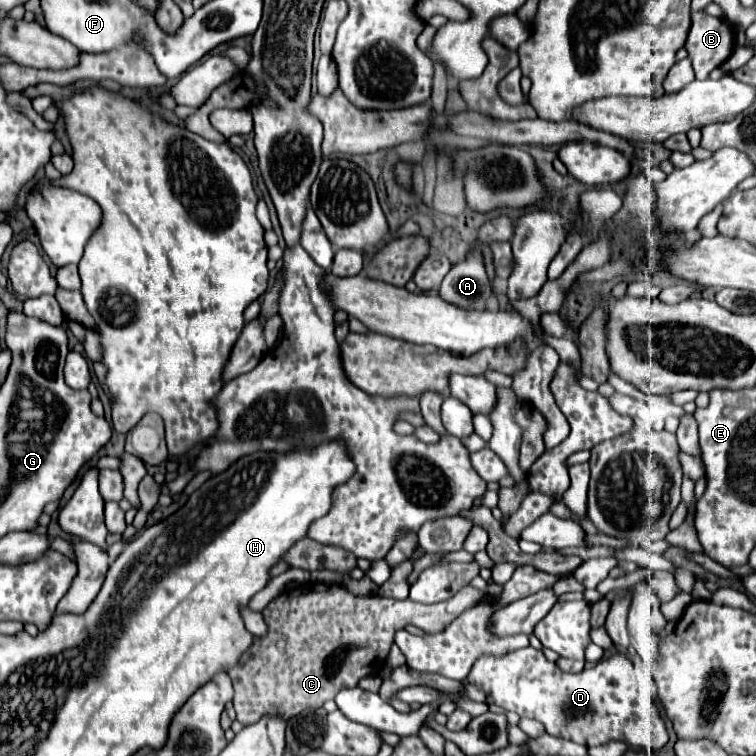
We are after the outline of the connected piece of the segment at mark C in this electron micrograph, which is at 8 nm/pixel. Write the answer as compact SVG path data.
M302 583L292 589L286 589L284 593L274 597L264 609L264 621L268 625L268 633L262 637L254 637L252 645L244 651L238 663L226 671L234 685L234 709L238 721L242 725L250 725L266 713L280 713L284 719L290 719L302 713L304 709L318 709L328 699L334 699L338 691L346 687L356 687L362 677L372 675L372 671L374 673L380 671L386 665L386 657L394 643L394 633L398 629L404 629L406 625L416 625L424 631L440 633L460 613L468 611L470 607L476 607L486 597L488 593L484 589L476 589L470 585L458 591L458 595L454 595L452 599L436 605L422 605L410 599L398 601L380 595L356 597L350 591L346 591L346 587L340 583L330 583L330 585Z

